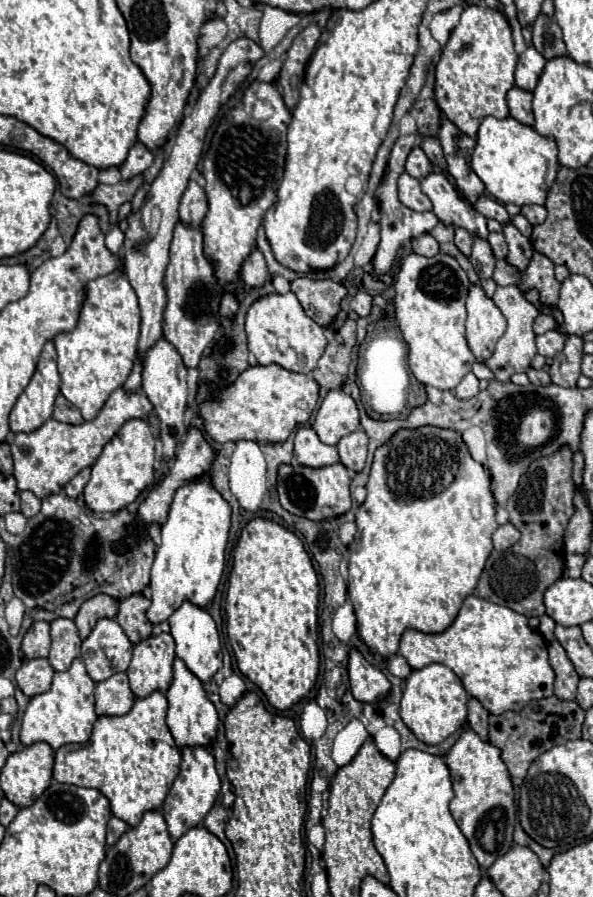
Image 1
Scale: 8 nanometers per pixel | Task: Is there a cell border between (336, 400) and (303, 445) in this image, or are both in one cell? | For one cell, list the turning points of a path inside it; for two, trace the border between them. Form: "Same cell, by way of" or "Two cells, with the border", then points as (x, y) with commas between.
Two cells, with the border (312, 427), (316, 431), (318, 438), (324, 444), (336, 447)

